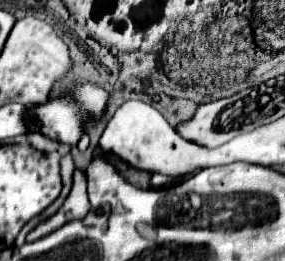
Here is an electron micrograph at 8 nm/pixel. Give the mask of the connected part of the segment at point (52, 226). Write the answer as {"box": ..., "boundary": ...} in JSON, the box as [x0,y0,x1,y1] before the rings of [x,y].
{"box":[26,169,90,241],"boundary":[[[80,169],[74,171],[74,183],[72,183],[72,191],[68,195],[68,199],[64,201],[64,205],[52,215],[48,217],[46,221],[38,223],[28,235],[26,235],[26,241],[38,241],[42,239],[44,235],[50,235],[54,233],[56,229],[60,229],[62,225],[66,225],[68,221],[74,221],[74,219],[82,219],[90,213],[90,203],[88,203],[88,195],[86,195],[86,177]]]}

